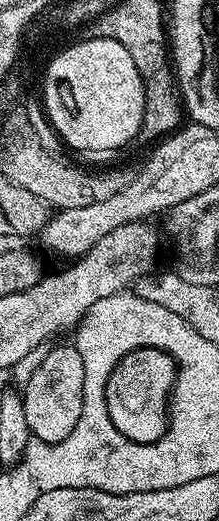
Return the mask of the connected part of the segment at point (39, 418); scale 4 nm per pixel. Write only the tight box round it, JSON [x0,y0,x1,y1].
[21,345,85,443]

